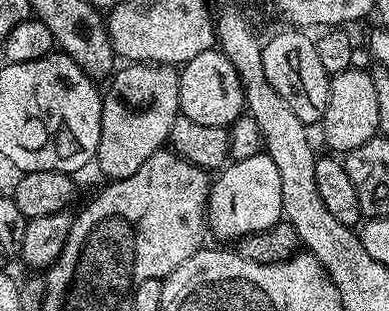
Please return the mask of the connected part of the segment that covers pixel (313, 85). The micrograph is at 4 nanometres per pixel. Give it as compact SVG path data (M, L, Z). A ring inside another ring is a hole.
M286 28L286 33L277 33L270 41L266 40L263 45L263 71L267 71L267 83L271 83L271 87L275 87L275 91L279 91L279 95L287 103L287 107L291 107L291 111L295 111L295 115L299 115L299 119L306 127L316 126L323 119L323 115L327 111L327 95L329 94L329 78L331 76L327 71L323 71L323 63L319 63L319 51L317 50L316 40L311 36L308 37L308 32L298 31L296 28Z

